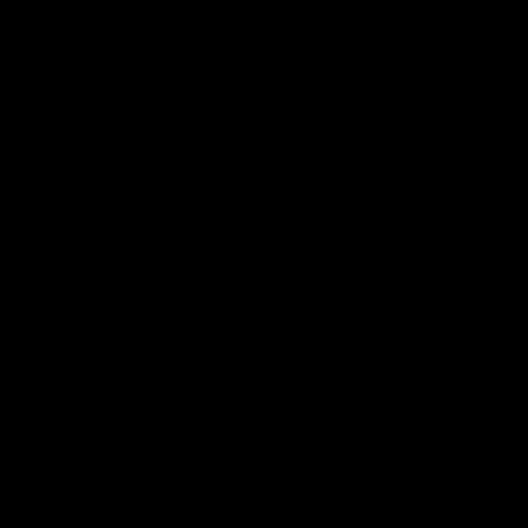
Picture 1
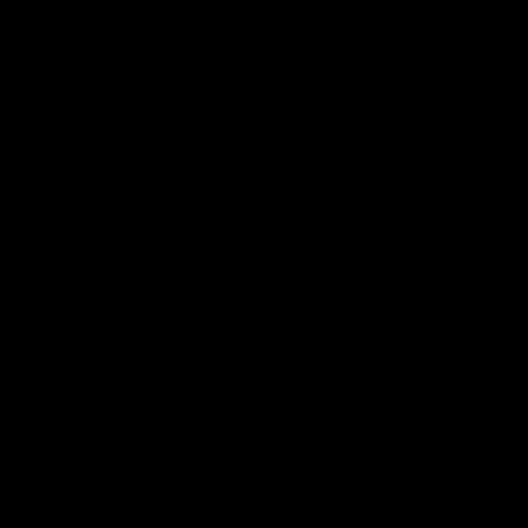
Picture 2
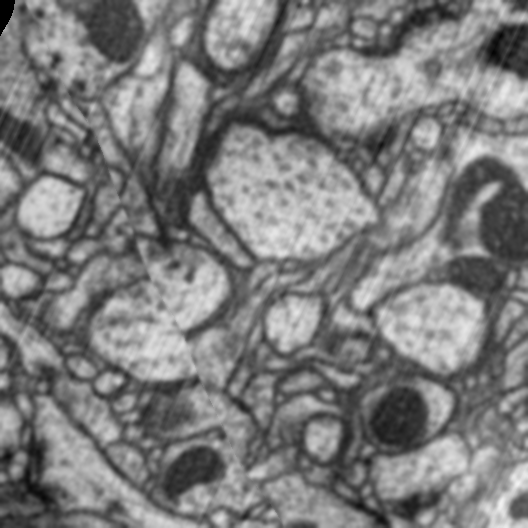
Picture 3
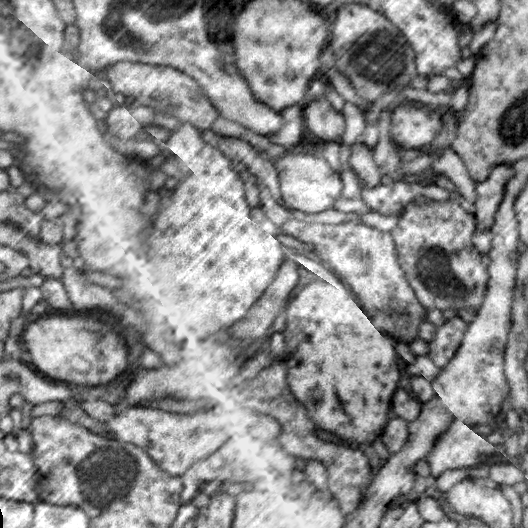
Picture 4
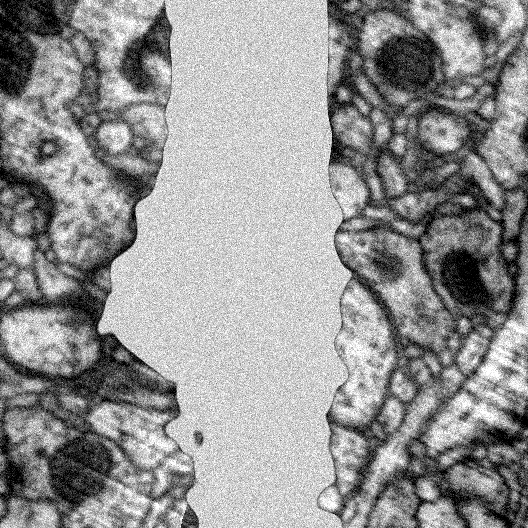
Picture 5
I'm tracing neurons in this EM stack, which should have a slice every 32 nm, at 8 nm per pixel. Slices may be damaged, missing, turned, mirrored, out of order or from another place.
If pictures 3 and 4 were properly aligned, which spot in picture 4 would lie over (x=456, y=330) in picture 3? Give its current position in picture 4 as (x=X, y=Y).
(x=279, y=23)

